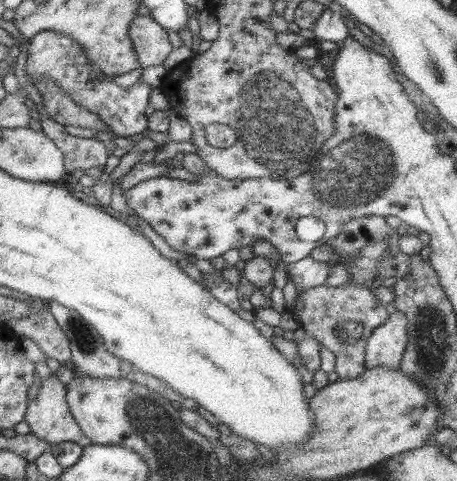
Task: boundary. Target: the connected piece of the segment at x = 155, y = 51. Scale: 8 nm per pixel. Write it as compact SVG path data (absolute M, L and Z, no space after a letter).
M147 15L133 17L127 36L133 44L139 68L161 65L172 50L165 29Z

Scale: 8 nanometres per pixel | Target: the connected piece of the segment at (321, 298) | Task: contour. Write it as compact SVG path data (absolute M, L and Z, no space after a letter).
M351 282L335 287L321 284L297 292L290 310L299 318L305 334L333 353L334 371L338 380L353 379L363 373L365 342L373 328L377 328L388 318L387 309L379 304L373 292Z

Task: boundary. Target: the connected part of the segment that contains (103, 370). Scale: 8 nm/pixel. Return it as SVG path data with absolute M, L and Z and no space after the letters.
M55 300L46 301L44 306L53 315L57 326L65 333L69 339L69 348L71 352L71 364L76 376L89 376L89 378L122 378L119 370L120 360L113 356L103 346L103 339L97 334L95 328L91 326L80 314L73 309L63 306Z

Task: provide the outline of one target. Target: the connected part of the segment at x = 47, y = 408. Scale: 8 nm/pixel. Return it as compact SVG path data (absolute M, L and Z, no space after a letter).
M52 372L41 379L41 386L37 391L37 396L29 402L28 412L24 415L25 424L29 425L30 434L45 442L49 446L57 445L61 442L71 442L82 448L90 445L90 441L83 436L69 413L66 402L66 390L63 384L57 380Z

